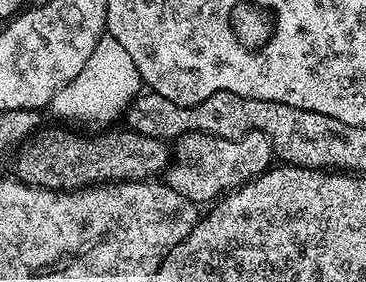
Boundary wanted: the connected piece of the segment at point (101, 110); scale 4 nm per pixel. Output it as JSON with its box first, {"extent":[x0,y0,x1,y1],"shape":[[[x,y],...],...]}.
{"extent":[48,33,144,125],"shape":[[[107,33],[102,36],[102,40],[96,45],[96,49],[92,49],[92,57],[88,57],[88,62],[84,64],[84,69],[80,69],[80,73],[76,73],[76,77],[72,77],[72,81],[68,81],[68,85],[64,85],[60,88],[60,90],[58,90],[58,92],[55,93],[52,97],[52,101],[50,102],[48,111],[49,114],[54,114],[56,118],[67,119],[70,123],[106,123],[102,125],[110,125],[110,122],[112,122],[117,115],[119,118],[119,116],[125,112],[126,108],[130,106],[130,102],[137,97],[137,95],[143,90],[143,87],[144,84],[142,78],[136,69],[136,64],[132,62],[132,57],[128,57],[128,52],[120,46],[120,41],[116,41],[110,34]]]}

